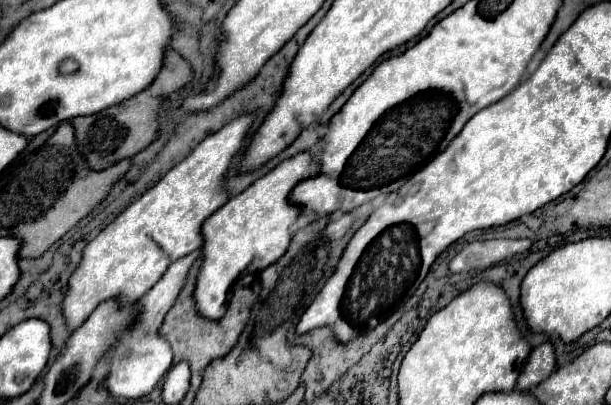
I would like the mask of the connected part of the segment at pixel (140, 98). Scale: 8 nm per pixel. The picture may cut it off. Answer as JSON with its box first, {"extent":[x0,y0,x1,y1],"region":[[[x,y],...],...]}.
{"extent":[69,49,193,171],"region":[[[173,49],[165,51],[163,67],[159,75],[153,79],[149,87],[133,95],[131,99],[125,99],[119,105],[113,105],[109,109],[103,109],[101,113],[89,115],[89,117],[75,117],[69,123],[75,127],[75,143],[81,153],[81,157],[87,161],[87,165],[95,171],[107,169],[109,165],[133,157],[141,149],[145,149],[157,135],[157,109],[161,105],[161,99],[177,89],[181,89],[185,83],[189,83],[193,71],[191,65]]]}

